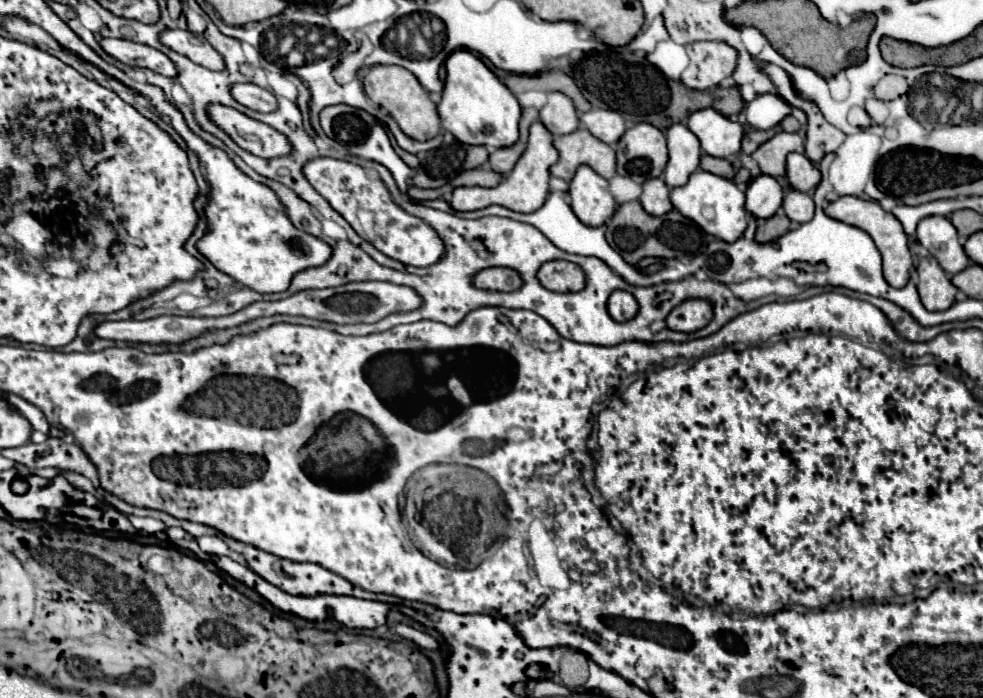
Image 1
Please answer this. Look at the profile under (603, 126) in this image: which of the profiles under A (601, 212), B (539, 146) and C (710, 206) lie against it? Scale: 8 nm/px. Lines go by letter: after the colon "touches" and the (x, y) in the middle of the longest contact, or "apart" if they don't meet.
A: apart
B: apart
C: apart

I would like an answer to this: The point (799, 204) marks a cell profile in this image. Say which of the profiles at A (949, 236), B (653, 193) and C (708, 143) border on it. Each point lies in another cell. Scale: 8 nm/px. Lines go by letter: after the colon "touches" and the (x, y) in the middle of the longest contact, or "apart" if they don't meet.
A: apart
B: apart
C: apart

